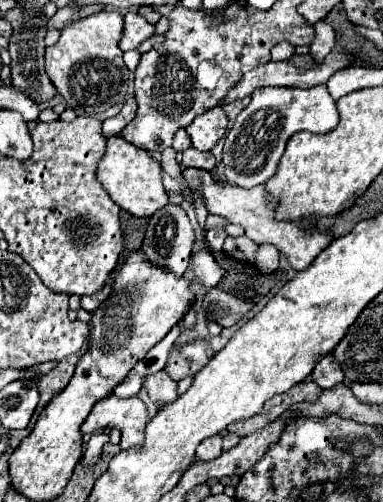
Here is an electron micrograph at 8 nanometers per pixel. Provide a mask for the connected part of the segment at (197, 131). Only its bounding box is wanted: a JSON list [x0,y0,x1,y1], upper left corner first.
[187,107,229,151]

